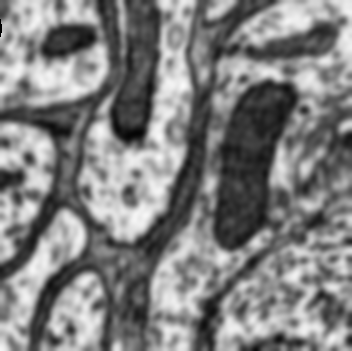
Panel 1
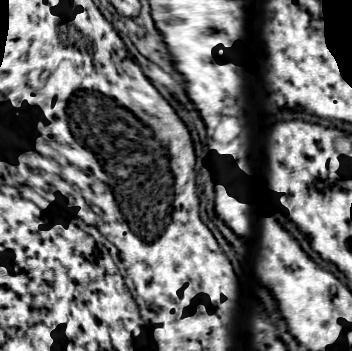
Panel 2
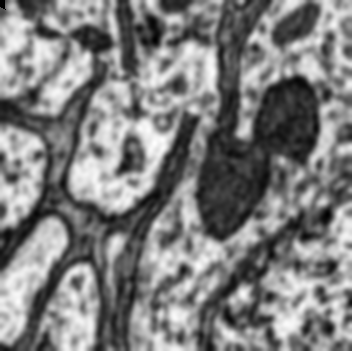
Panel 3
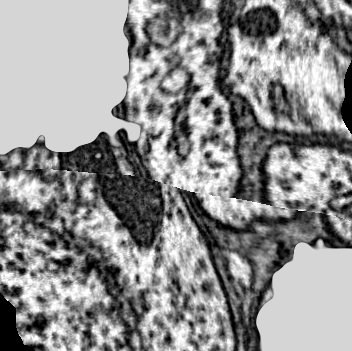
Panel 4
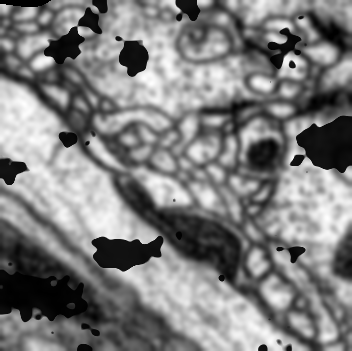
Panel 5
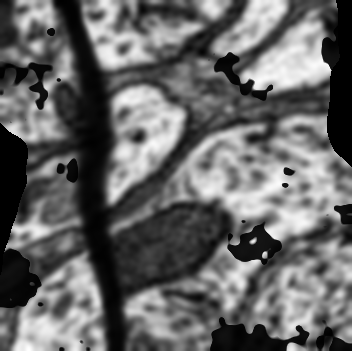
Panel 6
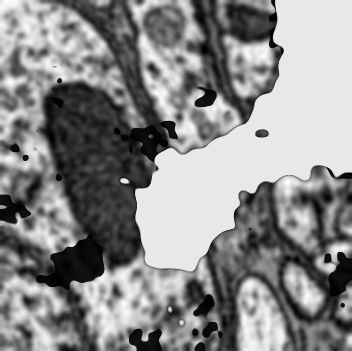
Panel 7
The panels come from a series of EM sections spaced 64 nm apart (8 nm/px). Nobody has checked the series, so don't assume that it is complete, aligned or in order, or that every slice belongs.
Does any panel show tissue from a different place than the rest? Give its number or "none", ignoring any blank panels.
5

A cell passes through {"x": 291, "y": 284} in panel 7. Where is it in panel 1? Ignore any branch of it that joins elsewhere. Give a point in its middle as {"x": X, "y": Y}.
{"x": 1, "y": 340}

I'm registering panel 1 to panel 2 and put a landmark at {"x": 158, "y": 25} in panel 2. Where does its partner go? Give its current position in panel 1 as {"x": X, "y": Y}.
{"x": 193, "y": 26}

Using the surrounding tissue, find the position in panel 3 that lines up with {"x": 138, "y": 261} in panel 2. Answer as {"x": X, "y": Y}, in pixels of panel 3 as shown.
{"x": 224, "y": 252}

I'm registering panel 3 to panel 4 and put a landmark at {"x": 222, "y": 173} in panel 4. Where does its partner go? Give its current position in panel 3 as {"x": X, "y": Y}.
{"x": 86, "y": 172}

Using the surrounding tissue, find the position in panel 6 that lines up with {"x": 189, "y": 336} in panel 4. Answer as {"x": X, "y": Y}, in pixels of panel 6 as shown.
{"x": 317, "y": 164}

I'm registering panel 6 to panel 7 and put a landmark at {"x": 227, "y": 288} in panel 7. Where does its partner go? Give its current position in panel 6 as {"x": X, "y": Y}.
{"x": 254, "y": 105}

